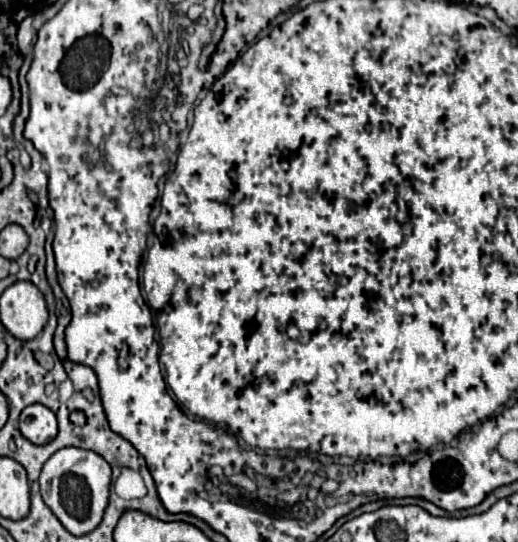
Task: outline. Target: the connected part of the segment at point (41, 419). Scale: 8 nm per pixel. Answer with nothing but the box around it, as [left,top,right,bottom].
[18,404,58,444]

